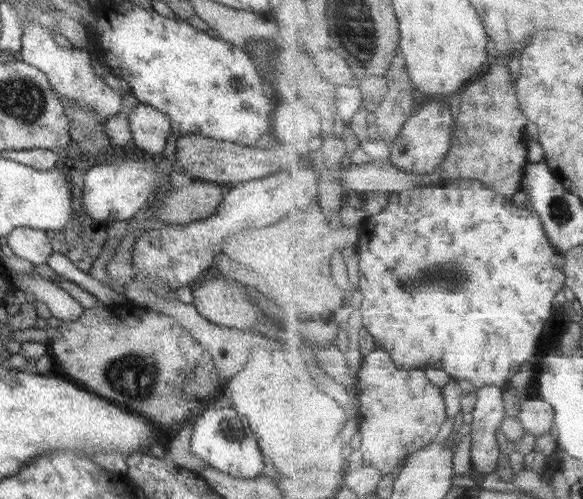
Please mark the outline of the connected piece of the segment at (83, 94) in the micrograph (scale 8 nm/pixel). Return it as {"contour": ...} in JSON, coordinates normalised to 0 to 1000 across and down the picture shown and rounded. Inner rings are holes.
{"contour":[[[39,38],[34,56],[38,56],[34,120],[69,140],[105,200],[118,198],[137,214],[149,214],[177,234],[178,240],[185,240],[189,232],[213,222],[211,188],[190,178],[172,154],[161,150],[161,142],[154,134],[153,98],[113,98],[99,92],[91,82],[91,64],[53,38]]]}

